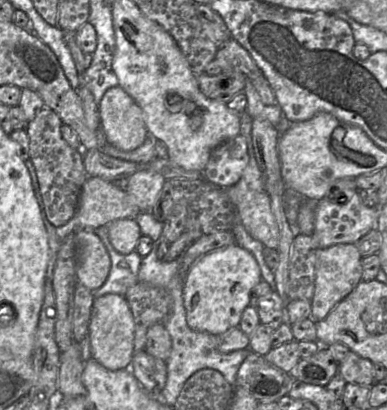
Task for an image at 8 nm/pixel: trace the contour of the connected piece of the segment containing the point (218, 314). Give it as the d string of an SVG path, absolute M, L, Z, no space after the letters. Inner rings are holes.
M231 244L206 254L185 275L183 299L189 327L216 336L238 327L244 310L250 305L251 291L260 281L262 275L256 259L238 244Z

